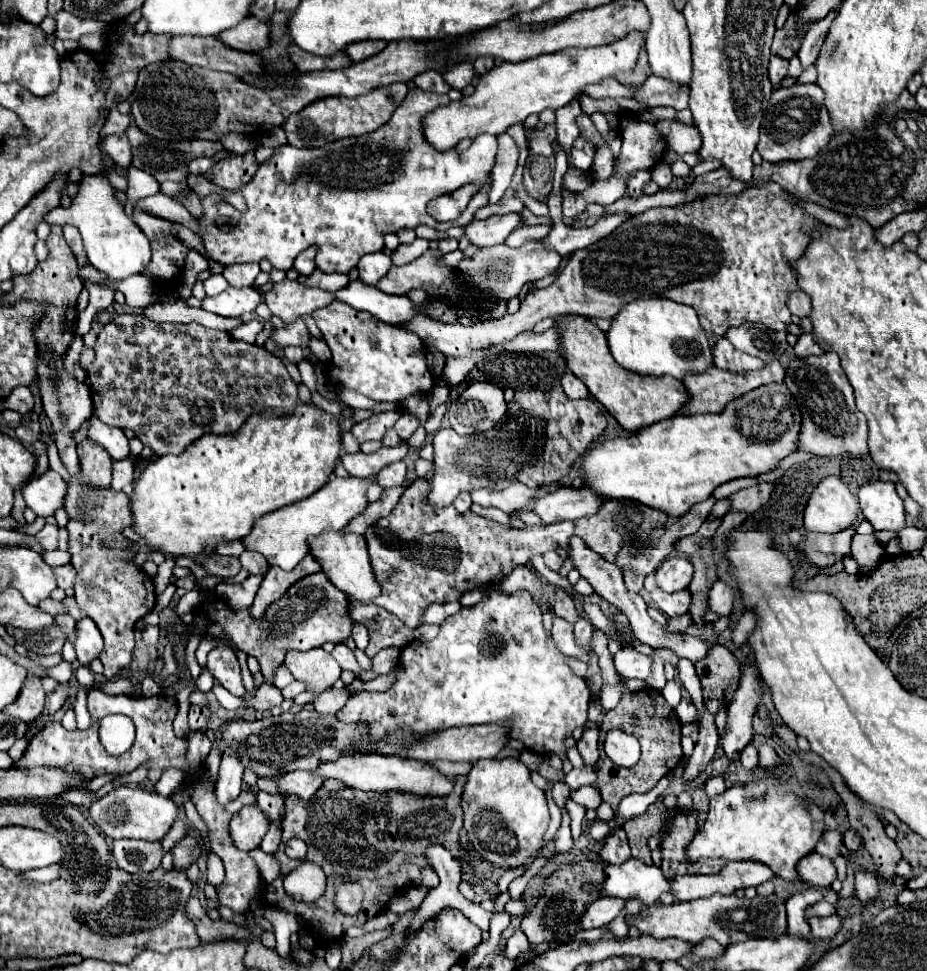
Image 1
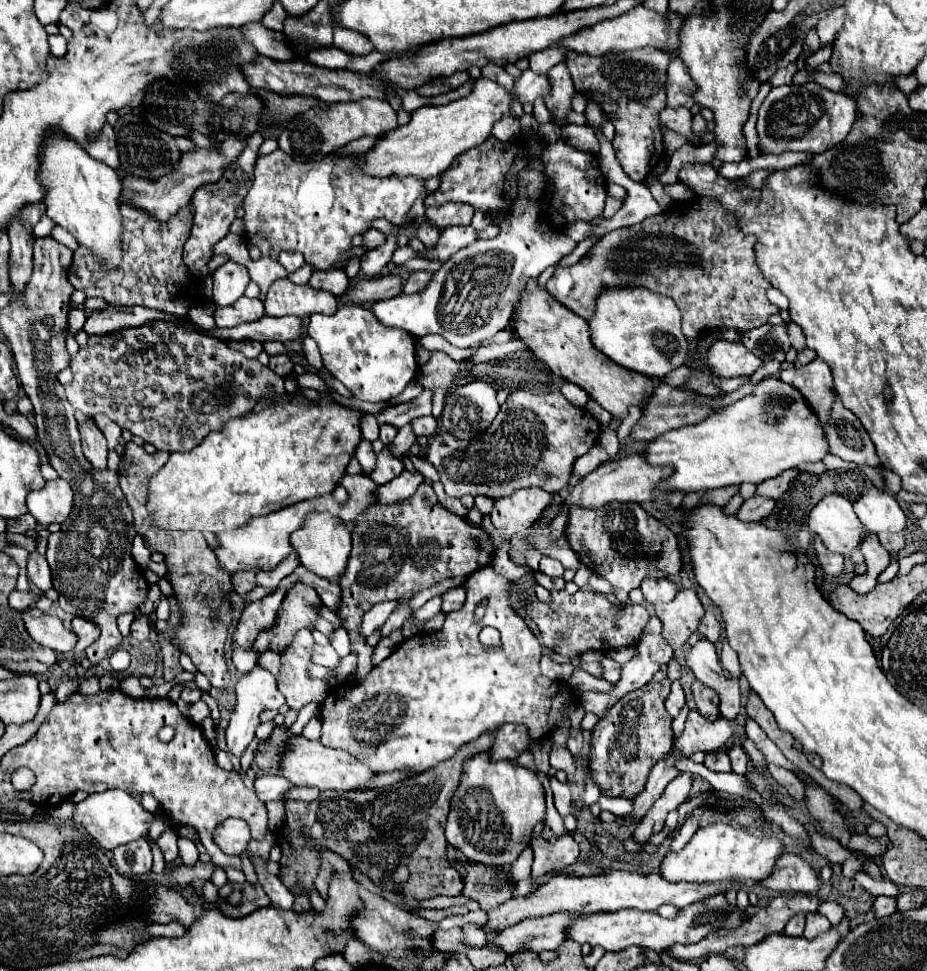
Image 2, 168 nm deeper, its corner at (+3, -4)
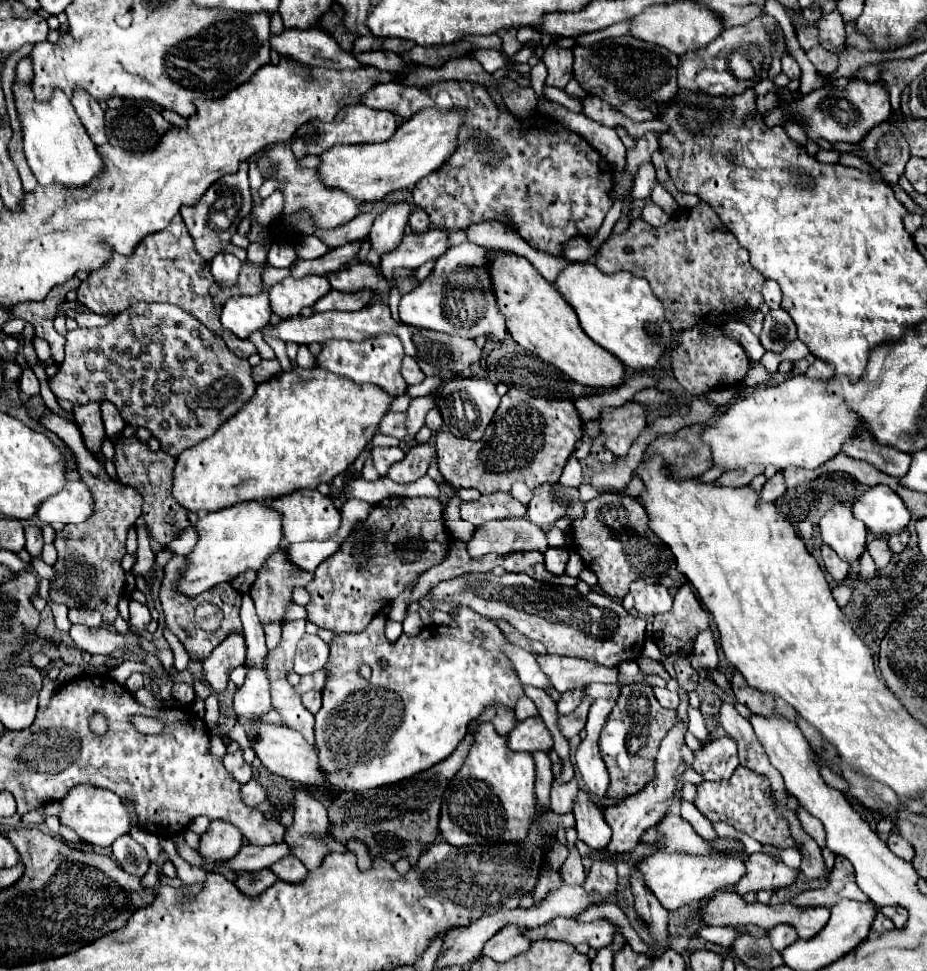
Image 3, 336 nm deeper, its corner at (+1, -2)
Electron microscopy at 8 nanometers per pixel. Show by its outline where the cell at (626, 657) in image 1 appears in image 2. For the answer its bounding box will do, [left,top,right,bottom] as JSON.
[599,656,621,684]

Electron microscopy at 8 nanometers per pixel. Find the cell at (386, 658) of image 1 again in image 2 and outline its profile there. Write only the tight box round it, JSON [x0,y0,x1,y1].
[311,644,339,668]

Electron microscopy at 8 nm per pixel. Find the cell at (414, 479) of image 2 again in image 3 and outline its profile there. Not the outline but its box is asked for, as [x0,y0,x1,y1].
[387,444,435,484]

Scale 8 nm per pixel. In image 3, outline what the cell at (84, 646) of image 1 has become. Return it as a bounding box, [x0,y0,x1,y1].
[69,608,101,628]

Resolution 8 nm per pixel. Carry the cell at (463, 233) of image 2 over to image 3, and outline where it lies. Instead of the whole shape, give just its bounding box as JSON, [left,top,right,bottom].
[381,228,449,321]

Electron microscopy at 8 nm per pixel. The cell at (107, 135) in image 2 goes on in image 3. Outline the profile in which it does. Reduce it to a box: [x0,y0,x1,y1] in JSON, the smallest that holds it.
[71,88,107,146]

